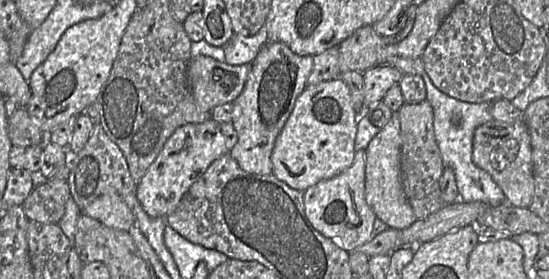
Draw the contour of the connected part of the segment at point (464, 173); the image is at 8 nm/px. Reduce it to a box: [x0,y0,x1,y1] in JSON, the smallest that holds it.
[422,73,508,207]

